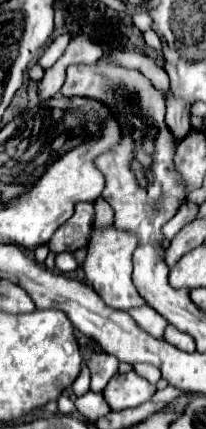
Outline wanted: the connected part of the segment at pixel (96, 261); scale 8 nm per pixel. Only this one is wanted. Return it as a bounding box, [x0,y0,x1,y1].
[83,225,145,311]

